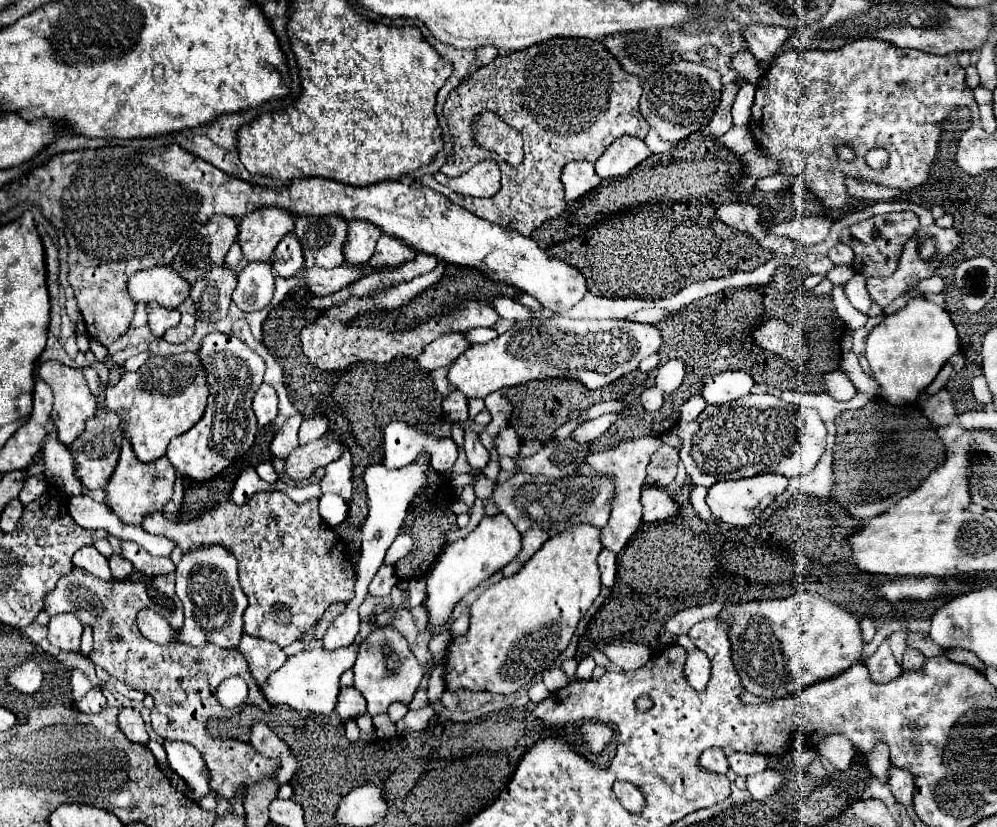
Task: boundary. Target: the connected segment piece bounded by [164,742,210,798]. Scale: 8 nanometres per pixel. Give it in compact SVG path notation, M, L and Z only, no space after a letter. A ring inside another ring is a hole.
M164 742L164 748L168 754L168 766L194 788L194 796L200 798L208 794L208 770L200 760L200 752L186 742Z

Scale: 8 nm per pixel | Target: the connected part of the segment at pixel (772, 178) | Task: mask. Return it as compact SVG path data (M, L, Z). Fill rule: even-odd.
M770 174L770 176L764 176L756 182L756 188L762 190L762 192L774 192L774 190L782 190L782 188L788 188L792 184L792 180L784 174Z

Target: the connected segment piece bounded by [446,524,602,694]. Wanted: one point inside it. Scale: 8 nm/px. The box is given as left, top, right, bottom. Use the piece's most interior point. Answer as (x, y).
(519, 626)

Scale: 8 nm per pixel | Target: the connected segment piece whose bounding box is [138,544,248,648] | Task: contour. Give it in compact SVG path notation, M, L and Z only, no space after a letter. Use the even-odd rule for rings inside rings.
M202 544L200 548L190 548L190 552L186 552L180 560L180 564L176 566L176 594L180 594L182 604L184 604L184 626L180 632L174 632L168 626L167 620L154 612L152 609L143 609L138 614L138 628L140 632L158 644L170 644L172 640L180 640L180 642L188 642L192 646L202 646L206 642L212 642L220 648L236 648L242 636L242 614L248 606L246 594L240 588L238 582L238 560L236 556L222 544Z

